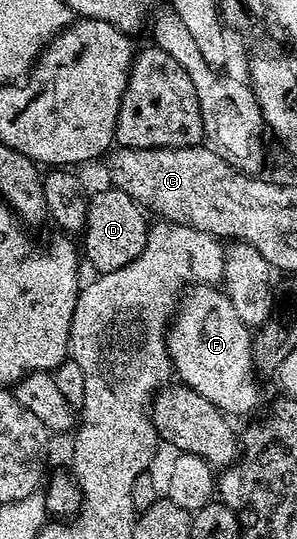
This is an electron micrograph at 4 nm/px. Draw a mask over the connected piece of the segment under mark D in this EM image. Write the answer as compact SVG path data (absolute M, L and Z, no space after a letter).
M106 186L102 192L92 193L89 196L89 209L87 210L87 222L83 229L85 236L85 248L83 244L83 256L97 267L98 273L119 270L139 254L143 254L143 246L149 241L150 221L145 221L146 213L142 205L121 188Z

